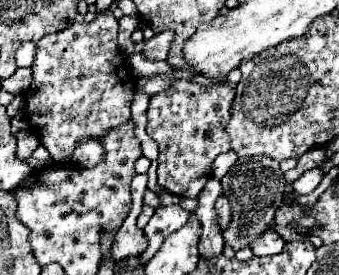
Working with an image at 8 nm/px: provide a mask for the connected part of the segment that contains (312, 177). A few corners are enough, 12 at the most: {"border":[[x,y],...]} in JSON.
{"border":[[321,167],[305,171],[293,189],[299,195],[311,193],[323,179]]}

